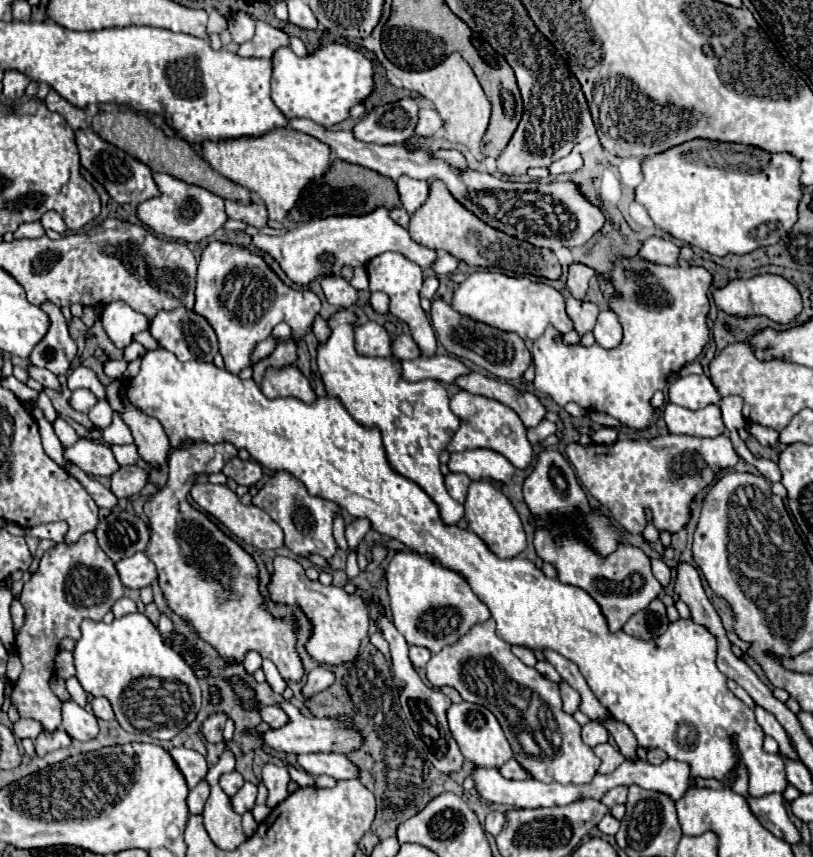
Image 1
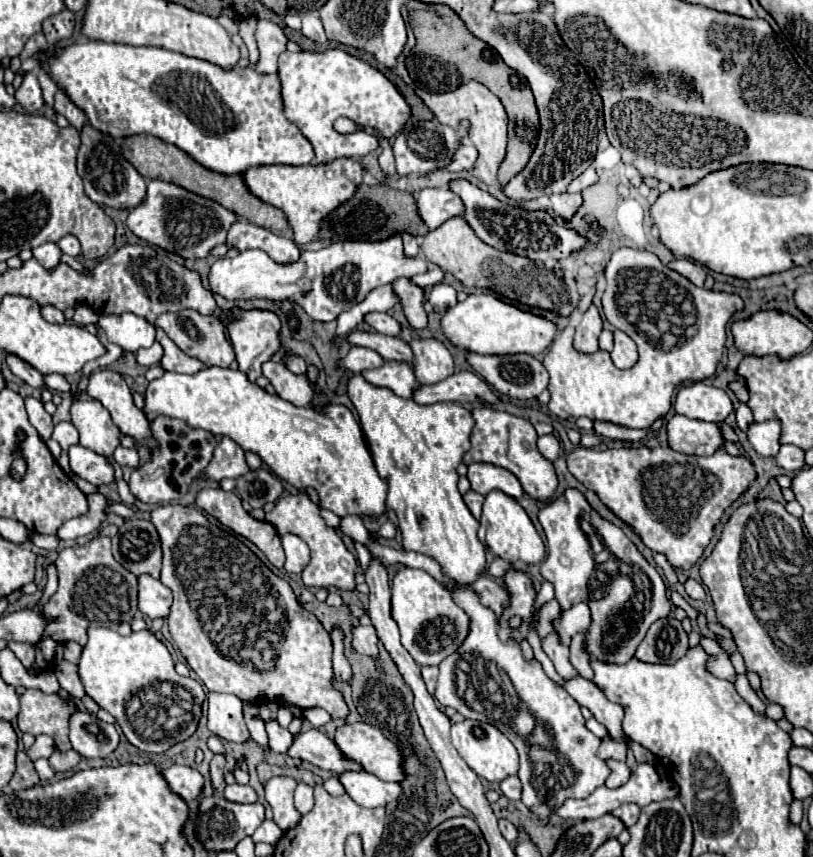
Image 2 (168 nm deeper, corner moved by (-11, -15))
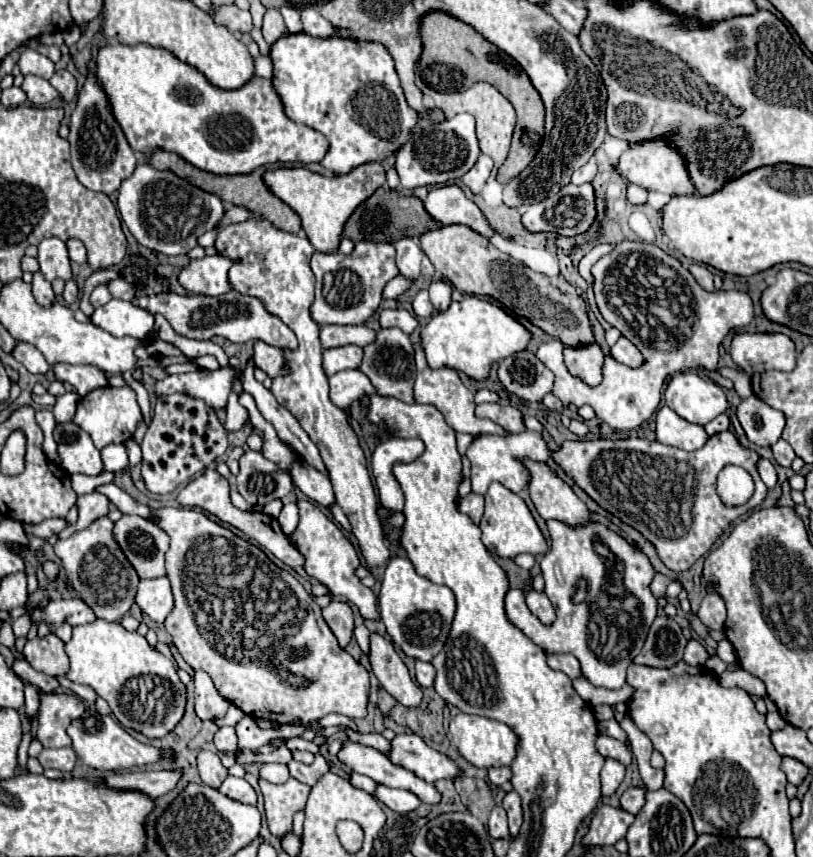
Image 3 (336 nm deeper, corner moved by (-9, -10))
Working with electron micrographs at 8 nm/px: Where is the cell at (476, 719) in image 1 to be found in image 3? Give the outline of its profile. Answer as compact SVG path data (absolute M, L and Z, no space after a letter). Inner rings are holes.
M457 714L451 718L449 724L449 734L451 734L451 742L457 746L459 754L471 762L477 768L493 768L493 766L509 766L515 758L515 746L517 746L517 738L513 734L513 730L493 718L485 718L485 716L473 716L473 714Z

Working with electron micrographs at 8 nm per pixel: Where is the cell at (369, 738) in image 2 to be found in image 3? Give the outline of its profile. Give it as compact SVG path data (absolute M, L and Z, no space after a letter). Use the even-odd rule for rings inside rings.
M399 734L391 744L391 762L415 772L427 782L441 778L457 780L461 776L461 768L455 760L427 746L417 734Z

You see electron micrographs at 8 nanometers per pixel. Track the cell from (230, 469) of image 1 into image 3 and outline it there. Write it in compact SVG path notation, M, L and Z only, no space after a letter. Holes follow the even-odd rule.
M247 450L243 454L243 458L239 460L239 466L241 466L241 470L237 474L237 490L253 506L257 506L257 504L265 506L267 502L271 502L275 498L283 498L283 496L287 496L293 490L293 482L291 482L289 472L285 472L283 468L279 468L277 462L267 460L261 452Z

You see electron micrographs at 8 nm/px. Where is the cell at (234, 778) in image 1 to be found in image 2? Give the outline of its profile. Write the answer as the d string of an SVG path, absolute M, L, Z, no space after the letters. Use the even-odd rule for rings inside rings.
M227 785L223 791L223 797L233 803L255 803L257 793L249 785Z

